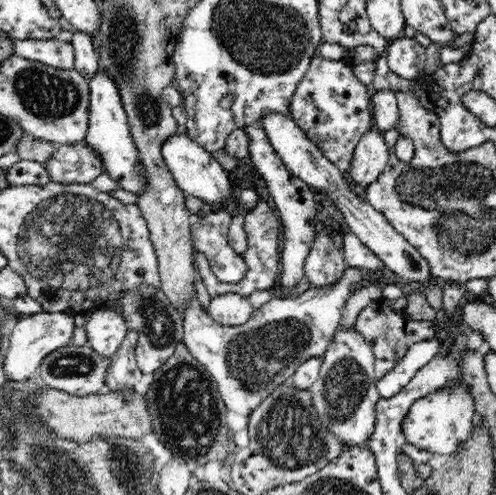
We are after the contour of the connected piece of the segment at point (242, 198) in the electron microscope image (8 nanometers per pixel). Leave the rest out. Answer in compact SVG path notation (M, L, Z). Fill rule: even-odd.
M176 133L170 137L162 145L161 153L166 167L168 167L177 185L186 195L196 196L196 198L200 198L200 200L204 200L204 203L208 202L208 204L228 204L228 202L234 202L234 208L236 208L236 200L238 200L237 204L242 204L242 208L246 208L246 210L254 208L252 204L260 202L258 194L252 188L250 190L242 190L238 194L234 190L234 186L232 186L232 180L228 178L228 174L214 159L214 156L207 150L204 150L196 141L186 136L186 133ZM230 194L234 194L234 196L230 196Z

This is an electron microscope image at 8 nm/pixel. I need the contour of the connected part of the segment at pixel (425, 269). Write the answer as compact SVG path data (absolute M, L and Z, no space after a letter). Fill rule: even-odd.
M266 113L261 127L269 138L282 163L290 173L301 178L306 184L327 194L335 208L343 214L347 228L382 260L386 268L394 274L403 276L405 280L419 282L423 287L434 281L428 263L396 229L386 220L386 217L350 188L350 183L342 177L342 172L328 160L321 149L309 139L305 132L296 124L293 117L282 116L282 113Z

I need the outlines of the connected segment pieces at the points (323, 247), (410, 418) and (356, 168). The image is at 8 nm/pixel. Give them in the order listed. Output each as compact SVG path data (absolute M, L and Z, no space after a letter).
M324 230L315 234L302 274L314 289L328 288L347 269L343 251L336 247L334 238Z
M462 379L448 383L440 390L416 400L402 424L402 441L434 454L454 454L473 434L472 418L477 412L470 386Z
M379 129L366 131L350 156L351 168L348 176L354 184L366 188L382 175L389 162L388 145Z

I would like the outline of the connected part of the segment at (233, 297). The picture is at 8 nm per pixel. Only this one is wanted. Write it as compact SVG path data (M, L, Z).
M228 293L213 298L206 309L214 321L225 327L243 325L255 311L248 297L238 293Z

